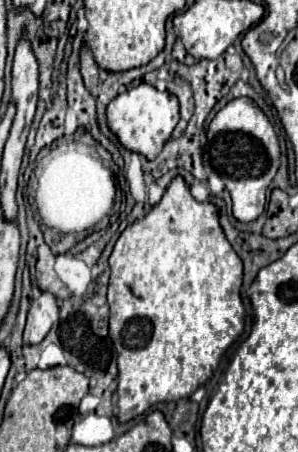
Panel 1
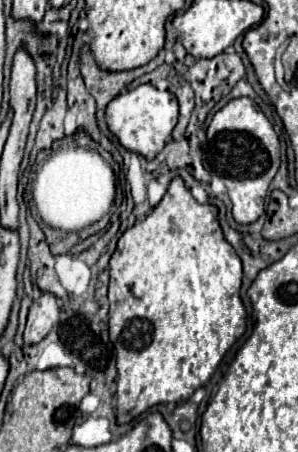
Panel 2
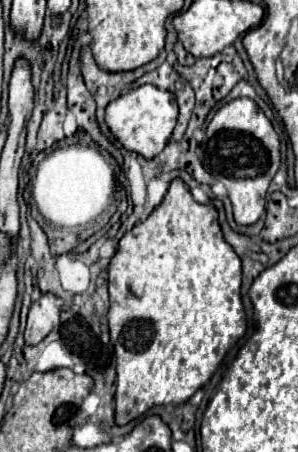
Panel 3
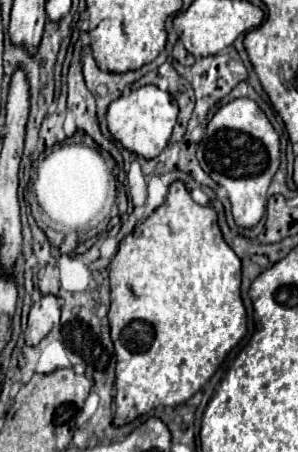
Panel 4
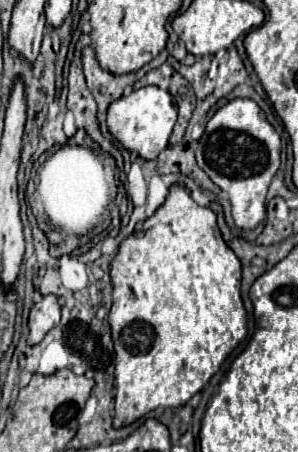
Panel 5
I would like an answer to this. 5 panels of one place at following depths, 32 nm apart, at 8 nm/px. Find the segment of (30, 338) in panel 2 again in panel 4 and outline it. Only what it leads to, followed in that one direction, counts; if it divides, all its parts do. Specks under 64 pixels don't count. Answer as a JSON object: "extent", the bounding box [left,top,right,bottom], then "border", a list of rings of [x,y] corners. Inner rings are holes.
{"extent":[26,294,60,344],"border":[[[54,294],[42,296],[42,300],[34,302],[28,314],[28,328],[26,328],[26,344],[38,344],[52,328],[60,322],[60,302]]]}

